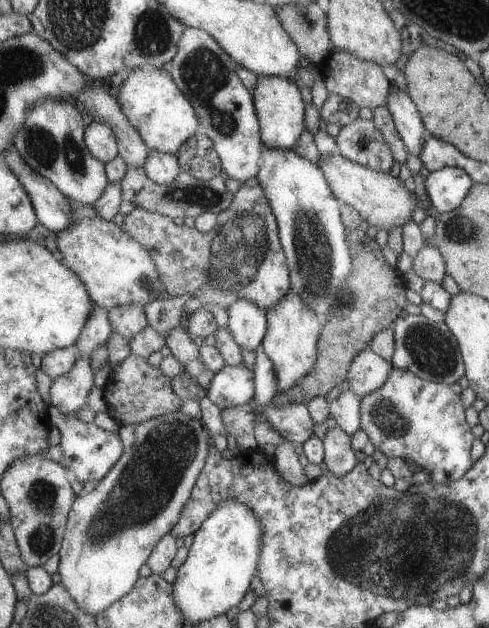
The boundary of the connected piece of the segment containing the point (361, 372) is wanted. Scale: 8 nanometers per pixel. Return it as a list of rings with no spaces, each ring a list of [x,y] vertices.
[[[371,348],[357,354],[350,365],[347,381],[350,390],[364,398],[376,389],[382,388],[392,374],[394,366],[385,358],[378,356]]]

